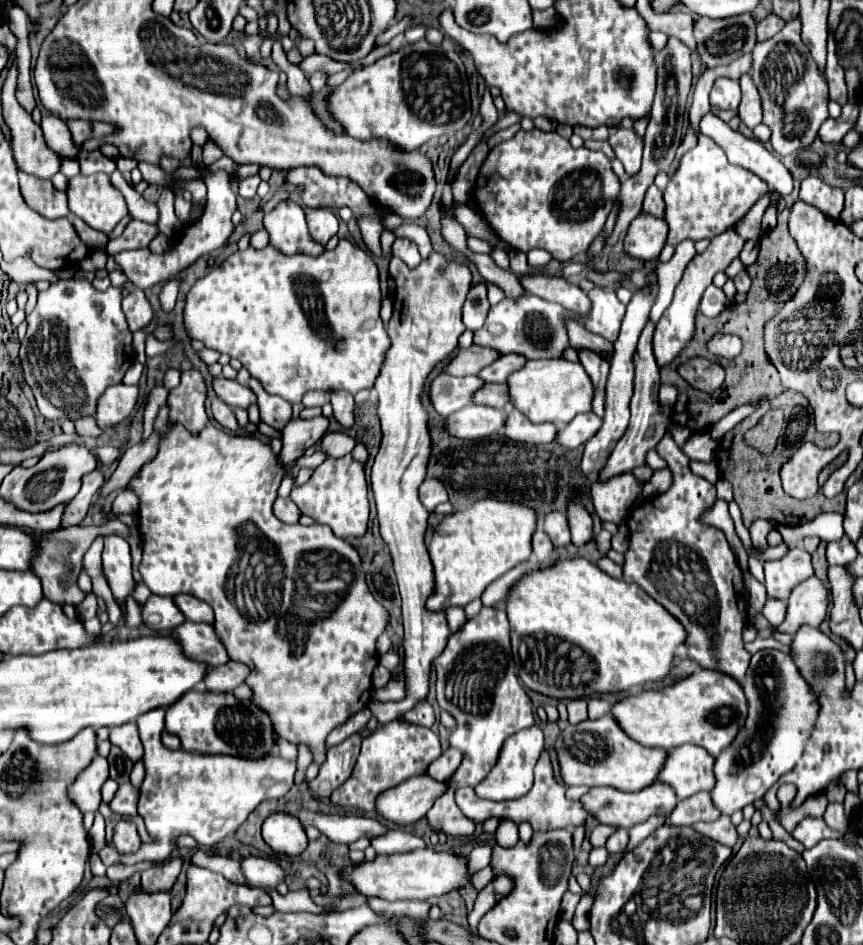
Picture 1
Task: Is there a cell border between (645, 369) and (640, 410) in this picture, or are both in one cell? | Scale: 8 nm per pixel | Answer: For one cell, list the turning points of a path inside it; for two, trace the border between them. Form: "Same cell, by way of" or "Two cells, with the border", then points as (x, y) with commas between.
Same cell, by way of (642, 409)

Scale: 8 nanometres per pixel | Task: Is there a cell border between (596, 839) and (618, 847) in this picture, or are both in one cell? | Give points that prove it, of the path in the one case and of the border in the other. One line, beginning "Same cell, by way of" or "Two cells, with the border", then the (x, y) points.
Two cells, with the border (605, 846), (607, 839), (610, 839), (610, 836), (613, 833), (615, 833), (615, 831), (617, 831), (618, 828)

